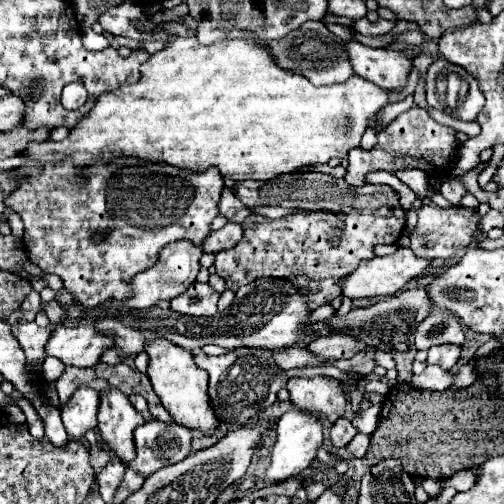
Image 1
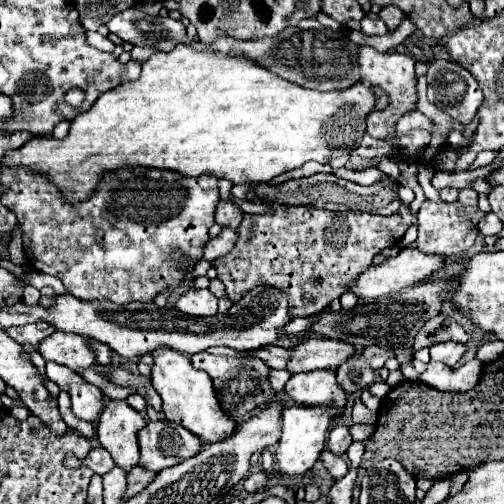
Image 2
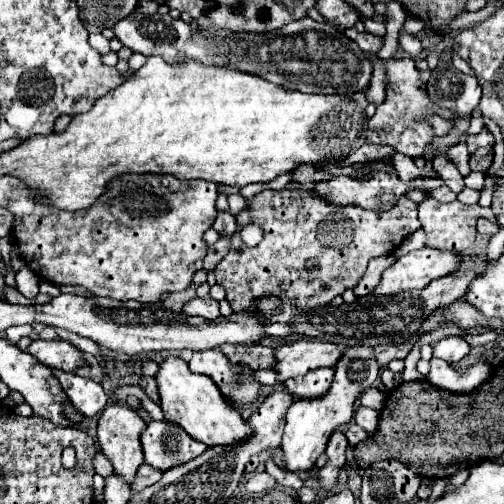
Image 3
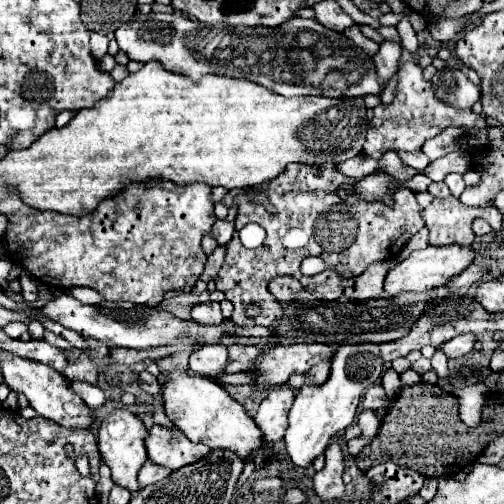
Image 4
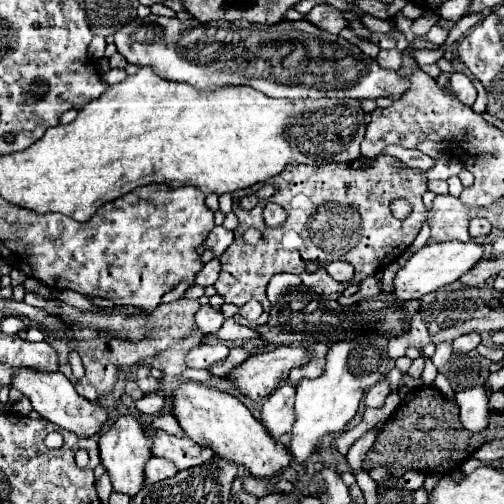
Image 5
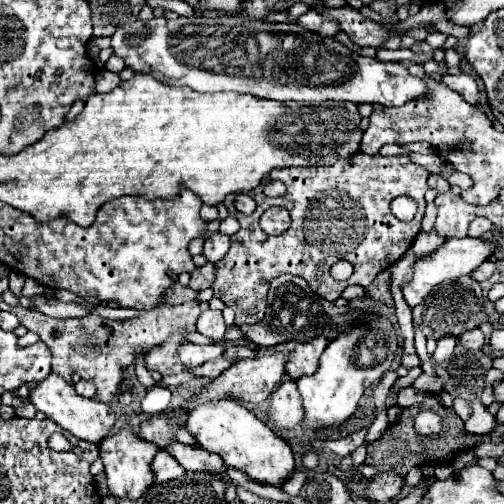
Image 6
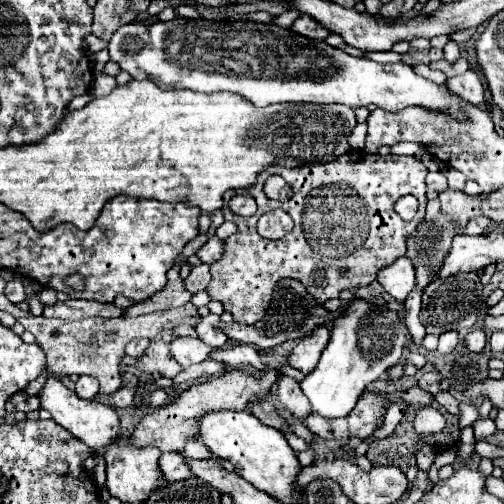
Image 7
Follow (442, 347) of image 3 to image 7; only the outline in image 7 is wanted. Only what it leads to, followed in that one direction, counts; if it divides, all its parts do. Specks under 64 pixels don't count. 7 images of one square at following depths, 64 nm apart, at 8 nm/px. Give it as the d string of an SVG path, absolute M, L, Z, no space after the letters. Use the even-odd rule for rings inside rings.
M478 328L478 330L470 332L464 342L466 342L466 348L470 352L482 352L486 348L486 334L484 334L482 328Z

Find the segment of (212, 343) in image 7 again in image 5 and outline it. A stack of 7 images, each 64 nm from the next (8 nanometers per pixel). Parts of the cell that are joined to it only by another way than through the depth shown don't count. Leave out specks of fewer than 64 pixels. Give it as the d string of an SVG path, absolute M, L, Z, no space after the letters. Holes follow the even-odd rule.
M208 304L196 312L196 326L202 334L216 334L222 328L222 324L224 324L224 316L220 308Z

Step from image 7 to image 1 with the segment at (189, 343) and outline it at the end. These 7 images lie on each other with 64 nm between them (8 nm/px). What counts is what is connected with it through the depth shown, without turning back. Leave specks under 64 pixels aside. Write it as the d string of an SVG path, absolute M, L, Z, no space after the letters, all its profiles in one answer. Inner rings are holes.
M236 348L222 356L206 356L204 352L194 356L198 368L204 368L210 376L210 402L218 418L232 426L244 426L254 418L260 408L268 408L276 402L276 392L286 386L284 370L272 362L272 350L262 348Z

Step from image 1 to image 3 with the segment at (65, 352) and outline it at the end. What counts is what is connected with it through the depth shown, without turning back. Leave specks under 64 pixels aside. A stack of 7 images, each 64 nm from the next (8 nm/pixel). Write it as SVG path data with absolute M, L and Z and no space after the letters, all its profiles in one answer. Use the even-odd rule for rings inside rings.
M40 338L40 340L34 340L26 352L36 356L42 364L46 364L50 368L64 368L64 370L72 372L82 366L82 352L64 340L48 342L48 340Z

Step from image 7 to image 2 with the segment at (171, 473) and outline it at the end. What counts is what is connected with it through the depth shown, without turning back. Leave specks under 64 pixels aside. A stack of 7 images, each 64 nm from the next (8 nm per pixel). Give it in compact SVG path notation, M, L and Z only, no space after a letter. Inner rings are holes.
M136 466L130 474L128 474L128 488L126 488L126 494L124 494L124 500L132 498L134 494L138 494L140 490L144 490L144 486L148 482L152 482L156 478L156 474L152 470L146 470L146 468L140 468Z

